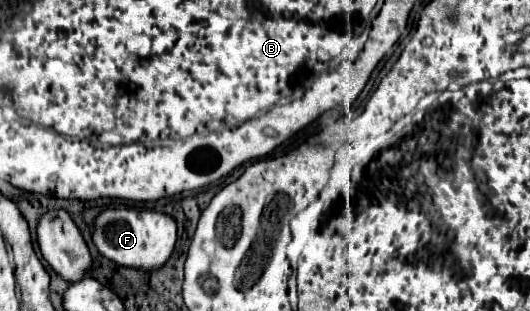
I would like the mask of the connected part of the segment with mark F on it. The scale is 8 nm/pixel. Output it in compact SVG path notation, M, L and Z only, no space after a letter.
M107 209L95 219L93 243L111 261L123 267L155 271L167 263L177 241L175 219L155 211L135 211L135 209Z

